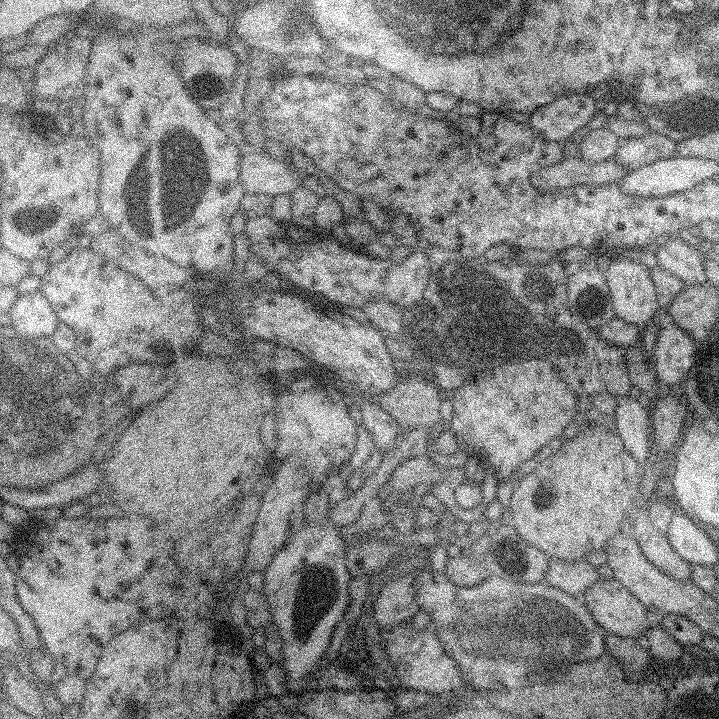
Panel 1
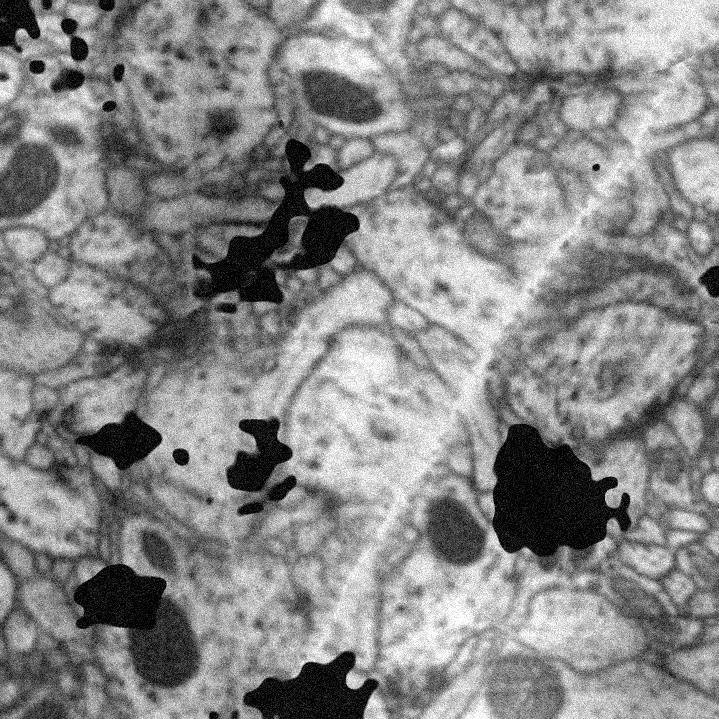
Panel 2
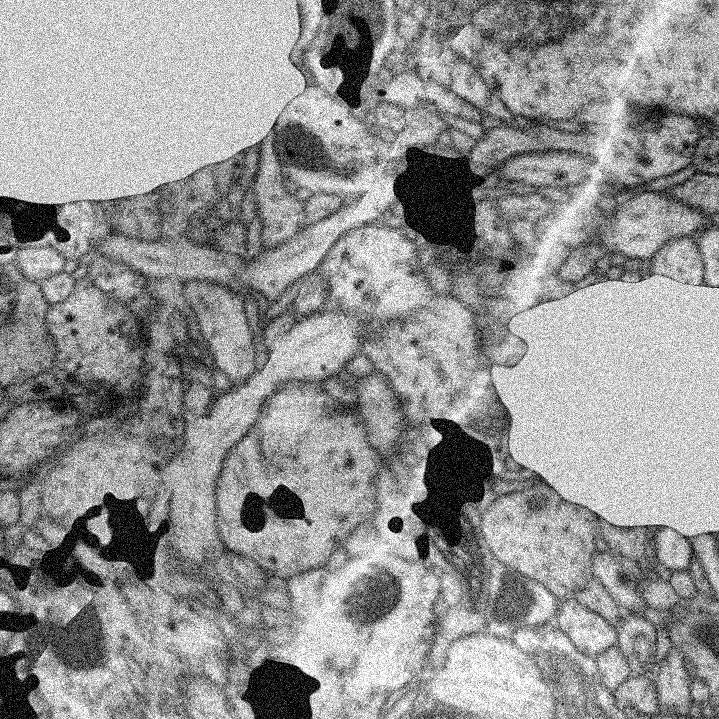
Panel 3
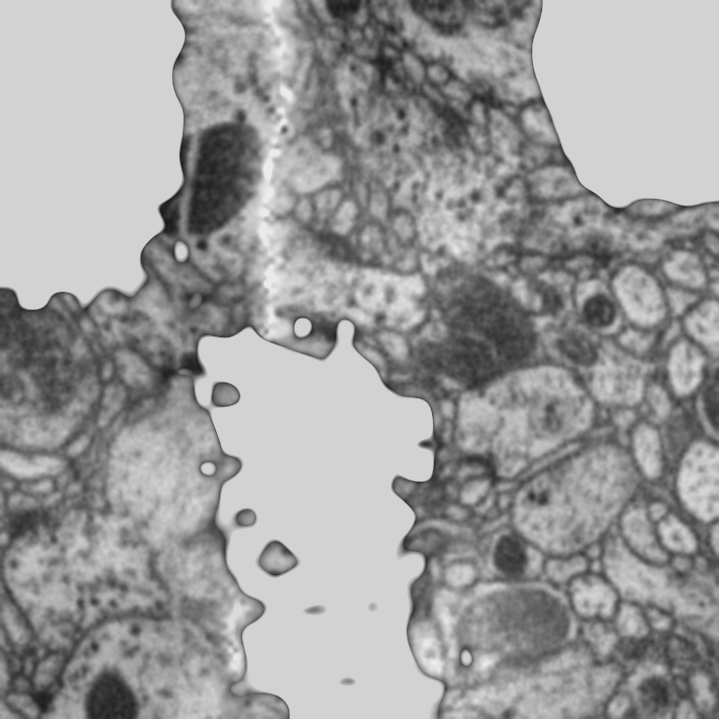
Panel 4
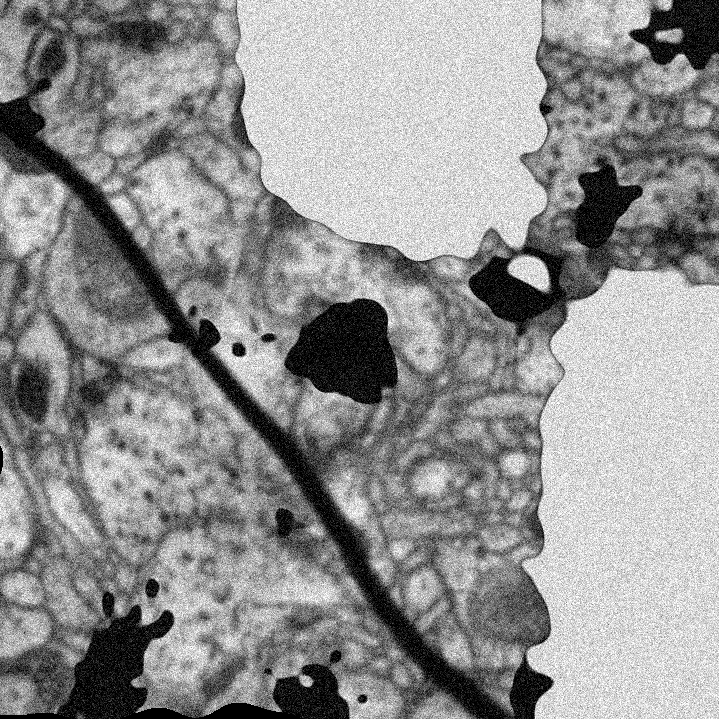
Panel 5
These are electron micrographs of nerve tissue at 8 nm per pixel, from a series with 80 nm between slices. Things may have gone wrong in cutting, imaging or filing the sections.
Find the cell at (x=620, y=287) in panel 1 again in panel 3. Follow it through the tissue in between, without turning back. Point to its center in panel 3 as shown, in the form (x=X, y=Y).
(x=678, y=271)

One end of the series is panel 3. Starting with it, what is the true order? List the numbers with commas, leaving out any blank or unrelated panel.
3, 2, 4, 1, 5

